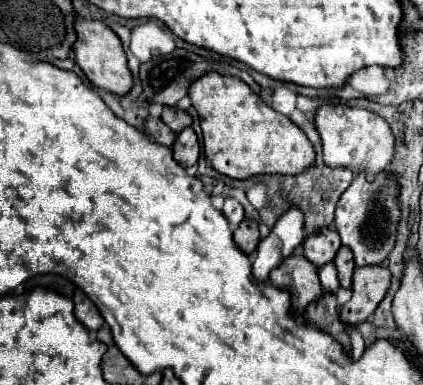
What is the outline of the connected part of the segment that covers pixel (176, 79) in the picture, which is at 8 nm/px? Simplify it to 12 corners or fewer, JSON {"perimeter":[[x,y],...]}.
{"perimeter":[[175,50],[141,64],[147,102],[175,106],[209,70],[259,84],[225,62]]}

